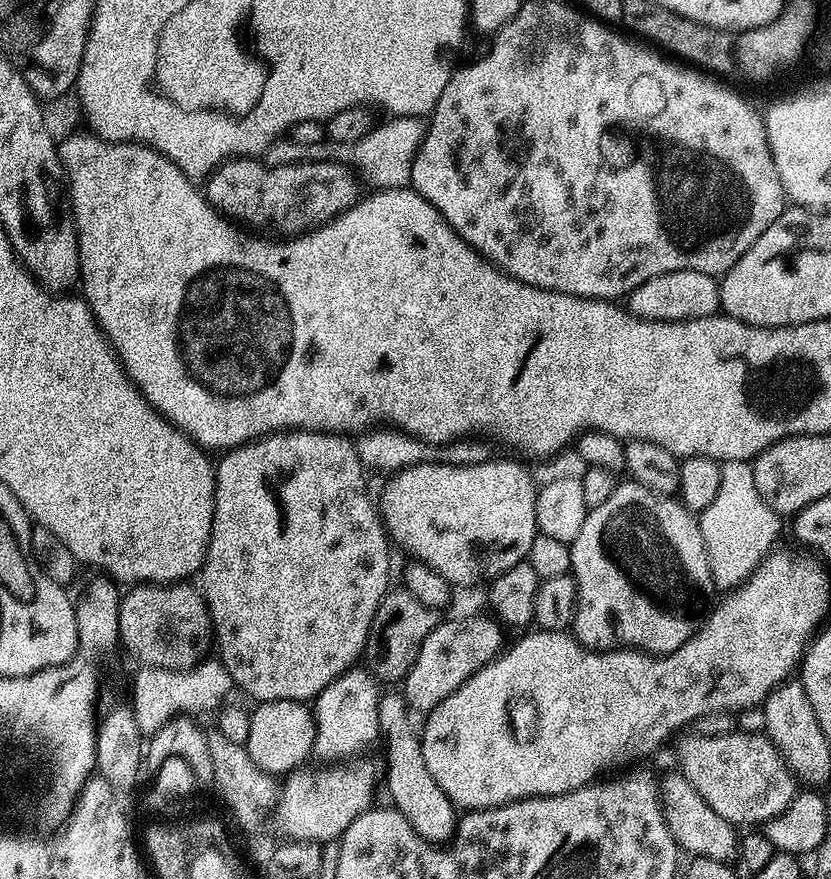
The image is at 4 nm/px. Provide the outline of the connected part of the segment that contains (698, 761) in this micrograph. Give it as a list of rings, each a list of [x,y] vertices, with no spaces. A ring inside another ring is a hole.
[[[733,730],[717,736],[683,736],[679,737],[680,745],[676,748],[676,760],[680,763],[677,764],[678,771],[690,782],[690,786],[694,786],[694,790],[698,790],[698,794],[702,794],[702,798],[706,798],[706,806],[710,806],[714,814],[722,814],[726,822],[734,826],[763,826],[792,805],[798,791],[798,781],[764,732],[750,734]]]

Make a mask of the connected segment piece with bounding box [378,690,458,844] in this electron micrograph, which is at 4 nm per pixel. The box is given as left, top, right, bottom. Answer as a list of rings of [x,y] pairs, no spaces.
[[[385,691],[378,702],[378,722],[381,733],[388,736],[388,769],[383,769],[382,780],[388,783],[391,807],[396,808],[410,822],[410,826],[422,838],[432,844],[444,844],[456,834],[458,809],[451,798],[434,782],[434,774],[426,766],[426,758],[420,745],[421,733],[412,725],[413,713],[408,707],[403,691]]]

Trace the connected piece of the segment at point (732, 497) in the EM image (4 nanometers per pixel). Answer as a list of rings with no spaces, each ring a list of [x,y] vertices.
[[[725,460],[720,465],[722,482],[718,486],[718,494],[706,510],[698,513],[702,542],[706,546],[706,554],[712,571],[712,583],[717,589],[731,590],[737,588],[748,579],[750,573],[758,567],[769,552],[773,551],[776,539],[780,536],[781,513],[766,506],[766,498],[758,494],[758,485],[754,483],[754,470],[747,460]]]

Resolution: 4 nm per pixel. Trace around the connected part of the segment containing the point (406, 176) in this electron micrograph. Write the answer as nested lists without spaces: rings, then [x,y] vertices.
[[[398,116],[380,121],[358,142],[342,143],[325,139],[320,142],[324,157],[351,166],[365,185],[384,191],[407,187],[411,183],[414,158],[421,148],[427,132],[427,121],[418,116]]]

